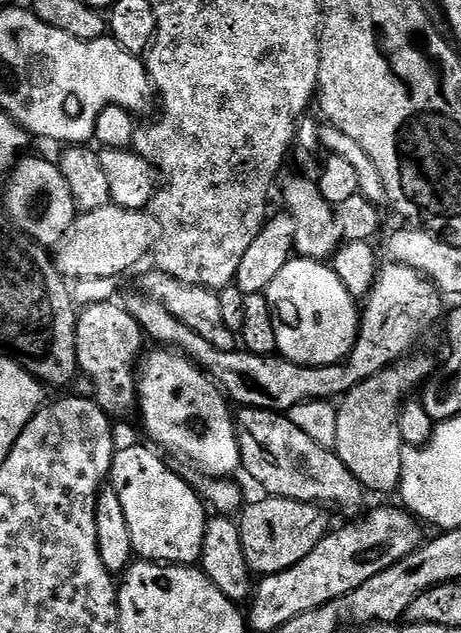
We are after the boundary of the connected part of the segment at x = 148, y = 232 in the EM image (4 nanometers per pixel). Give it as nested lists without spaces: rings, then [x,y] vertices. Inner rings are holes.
[[[114,203],[91,212],[82,212],[76,222],[72,241],[60,248],[55,265],[64,278],[71,281],[85,278],[118,278],[141,262],[159,241],[158,218],[146,210],[121,208]]]

